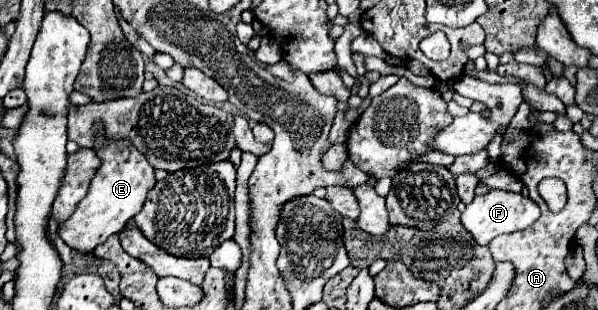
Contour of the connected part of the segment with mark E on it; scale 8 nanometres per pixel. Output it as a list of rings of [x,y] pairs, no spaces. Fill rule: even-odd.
[[[128,140],[112,142],[104,148],[96,148],[96,152],[102,158],[102,166],[92,178],[90,190],[80,200],[74,214],[58,228],[58,236],[72,250],[82,252],[82,254],[86,254],[86,246],[98,246],[114,232],[120,232],[126,226],[126,222],[132,220],[140,212],[148,192],[156,184],[154,168]]]

